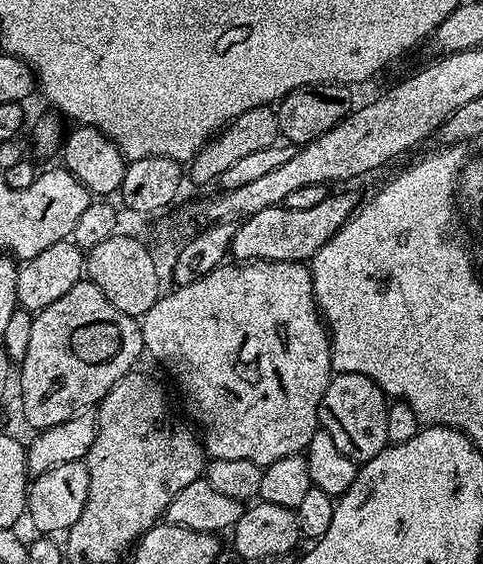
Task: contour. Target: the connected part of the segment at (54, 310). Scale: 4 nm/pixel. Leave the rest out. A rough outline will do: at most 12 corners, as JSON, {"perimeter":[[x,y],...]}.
{"perimeter":[[95,282],[34,314],[16,374],[31,431],[97,407],[143,357]]}

